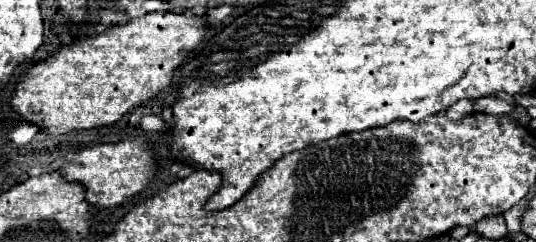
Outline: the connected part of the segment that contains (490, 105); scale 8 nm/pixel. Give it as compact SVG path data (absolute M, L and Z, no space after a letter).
M488 96L488 98L480 98L474 102L474 112L486 112L486 114L506 114L514 110L514 104L508 104L500 98Z

